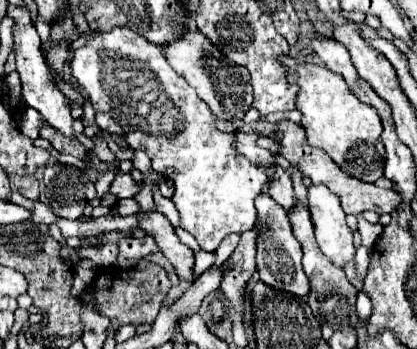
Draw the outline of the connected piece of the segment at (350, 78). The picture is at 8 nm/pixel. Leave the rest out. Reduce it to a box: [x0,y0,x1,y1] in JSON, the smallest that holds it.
[312,38,364,88]

